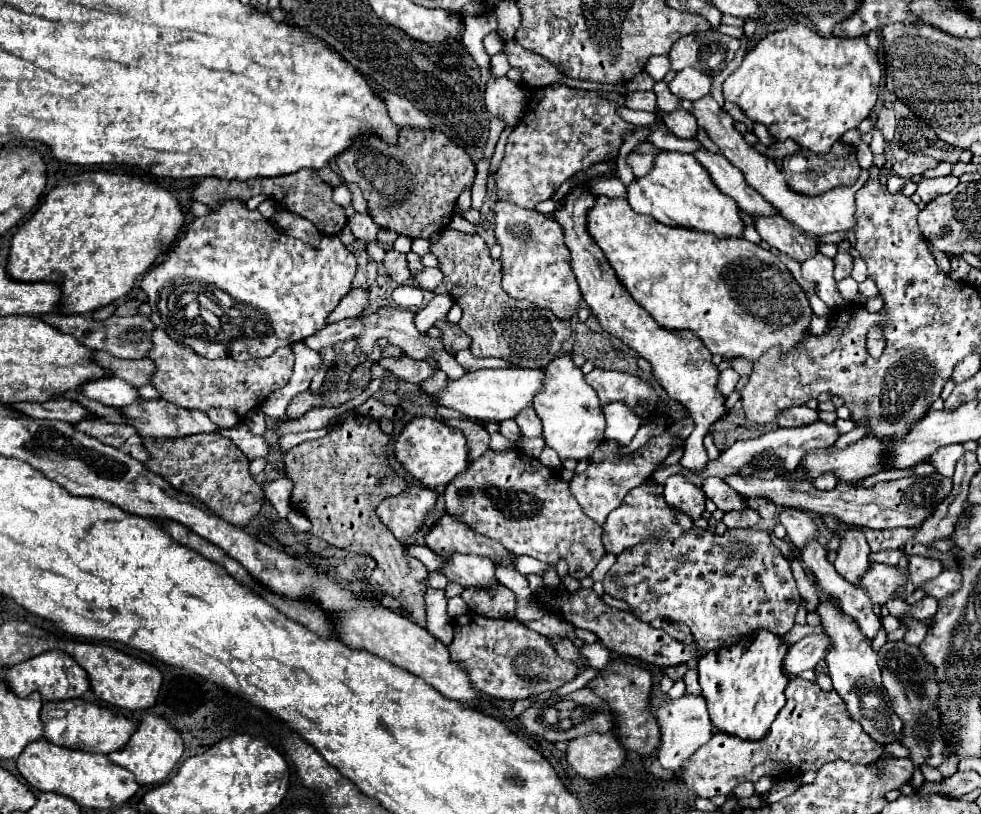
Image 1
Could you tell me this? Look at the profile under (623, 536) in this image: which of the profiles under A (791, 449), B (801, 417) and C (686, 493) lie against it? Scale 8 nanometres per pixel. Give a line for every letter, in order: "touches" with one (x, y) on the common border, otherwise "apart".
A: touches (655, 482)
B: apart
C: touches (663, 495)

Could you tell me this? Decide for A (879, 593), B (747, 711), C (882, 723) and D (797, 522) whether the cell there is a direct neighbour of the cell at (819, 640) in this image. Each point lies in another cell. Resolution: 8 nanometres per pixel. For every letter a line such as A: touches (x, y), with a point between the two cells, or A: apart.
A: apart
B: touches (783, 663)
C: touches (830, 644)
D: apart

